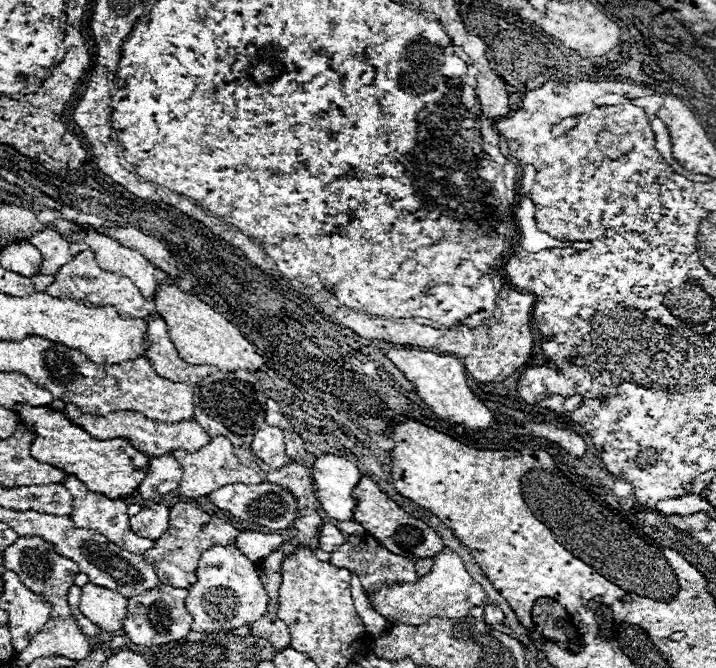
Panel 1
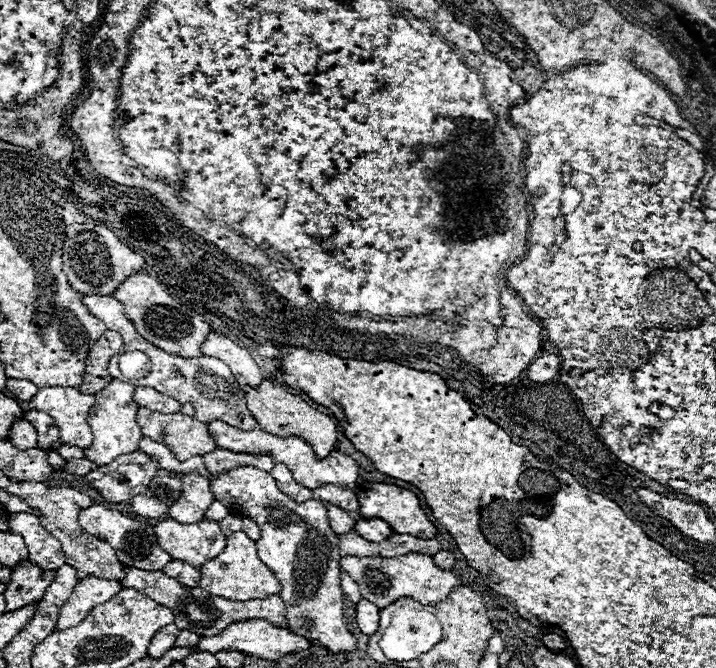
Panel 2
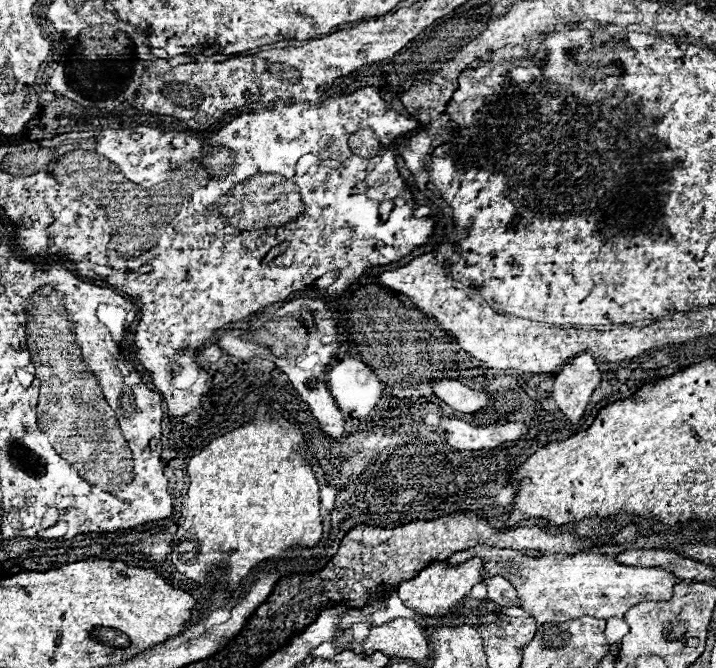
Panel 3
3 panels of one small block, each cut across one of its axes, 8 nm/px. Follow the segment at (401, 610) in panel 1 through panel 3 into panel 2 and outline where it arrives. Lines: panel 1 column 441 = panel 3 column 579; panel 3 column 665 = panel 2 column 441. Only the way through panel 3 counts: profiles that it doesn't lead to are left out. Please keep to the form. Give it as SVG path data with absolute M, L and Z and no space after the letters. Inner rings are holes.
M406 554L406 556L394 556L394 558L356 558L356 556L344 556L340 558L342 570L346 570L352 580L358 584L358 590L364 600L370 600L378 608L386 608L388 604L400 600L400 598L412 598L420 604L436 604L442 602L452 588L458 586L458 580L452 572L440 570L432 556L426 554Z

